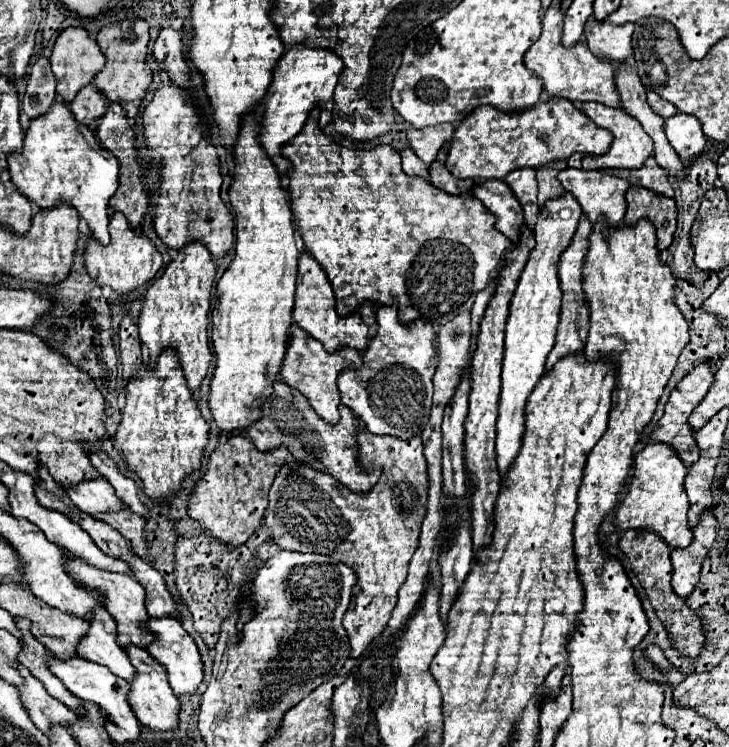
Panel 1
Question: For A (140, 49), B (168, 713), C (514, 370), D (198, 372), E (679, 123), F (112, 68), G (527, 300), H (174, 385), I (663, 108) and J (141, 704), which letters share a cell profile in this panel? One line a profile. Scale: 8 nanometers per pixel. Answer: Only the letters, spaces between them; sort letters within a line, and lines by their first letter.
A F
B J
C G
D
E
H
I

